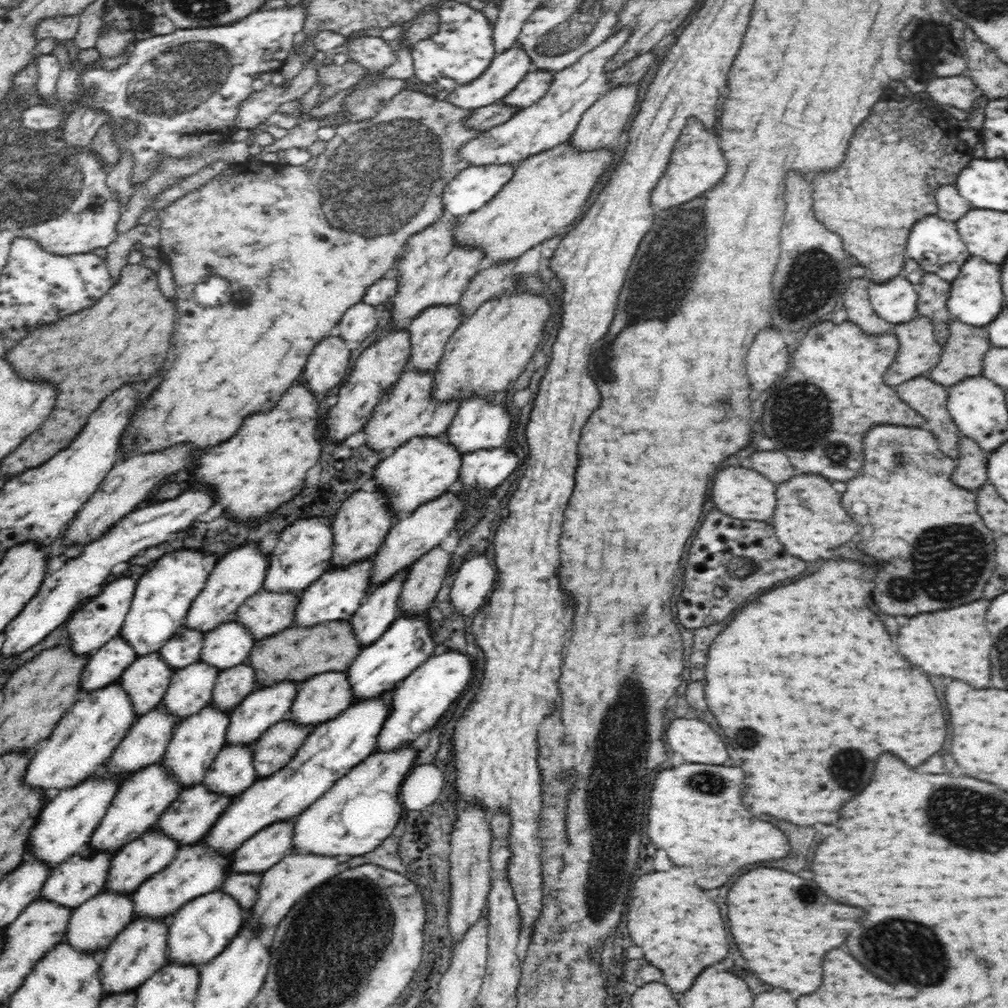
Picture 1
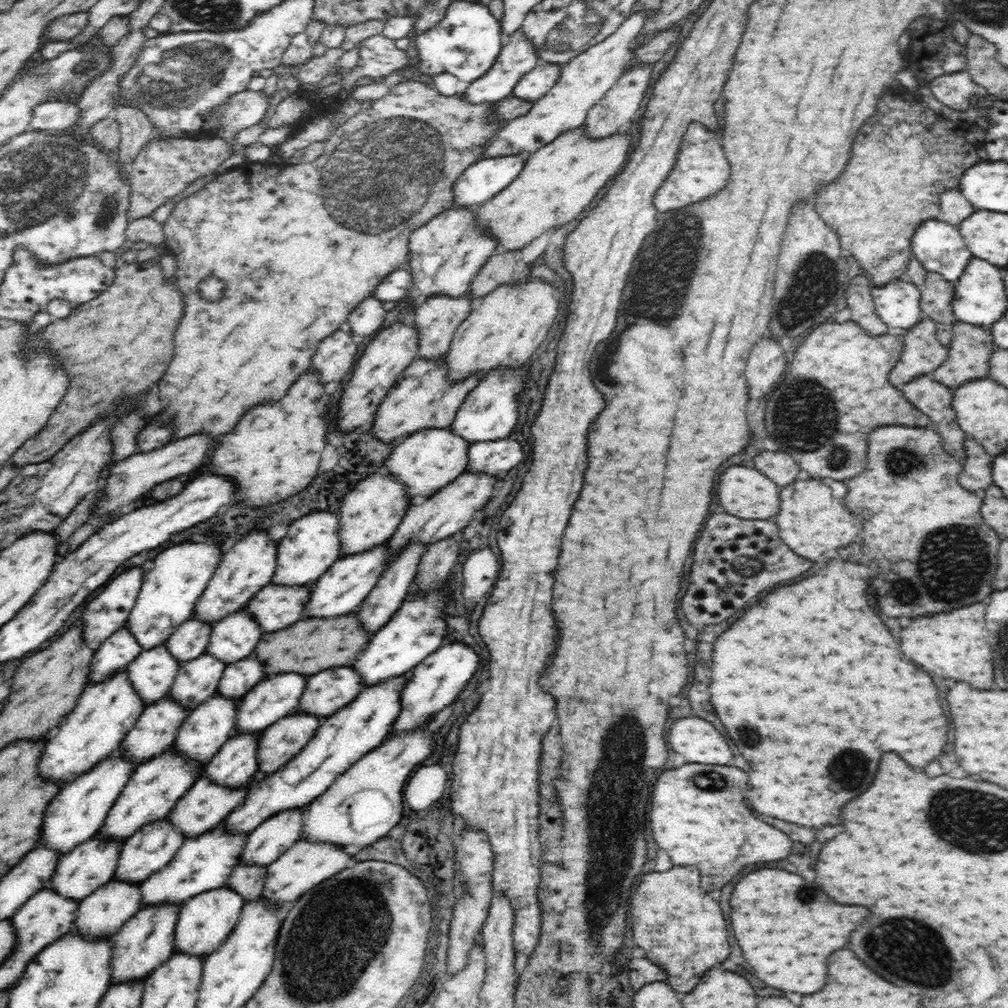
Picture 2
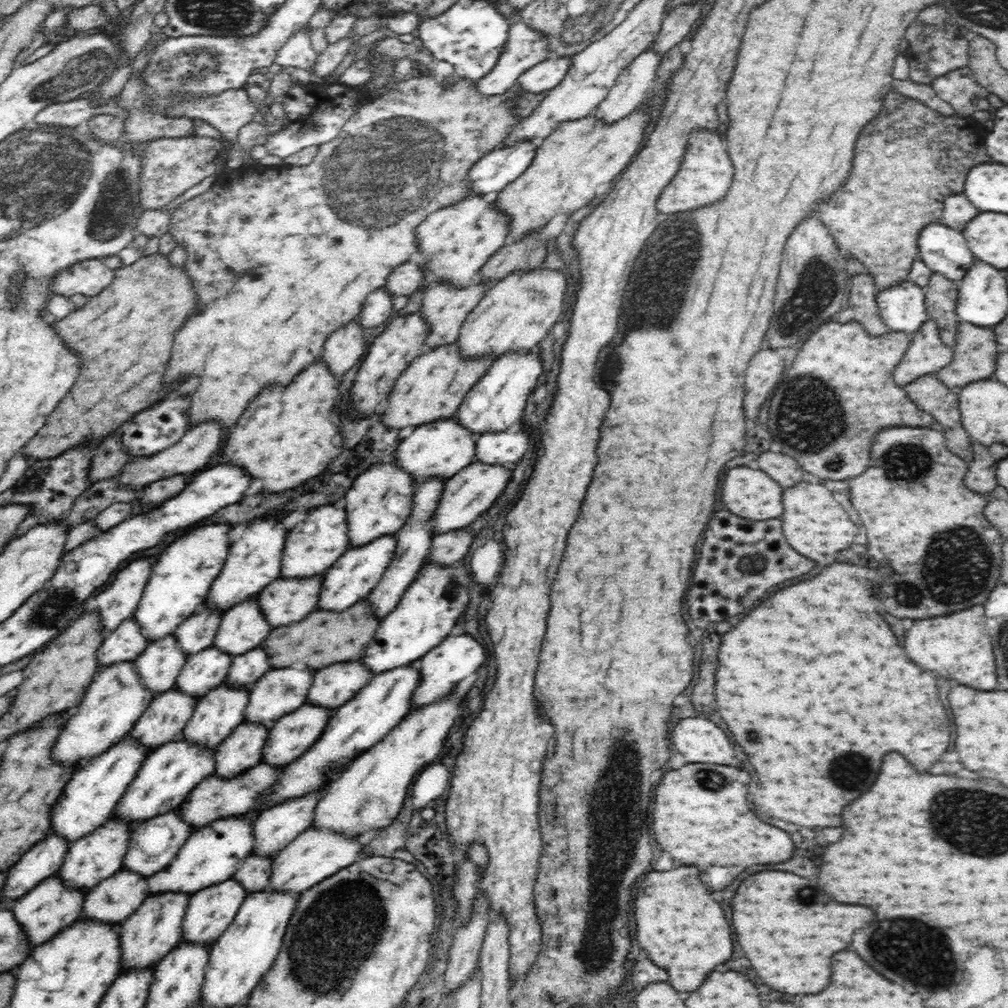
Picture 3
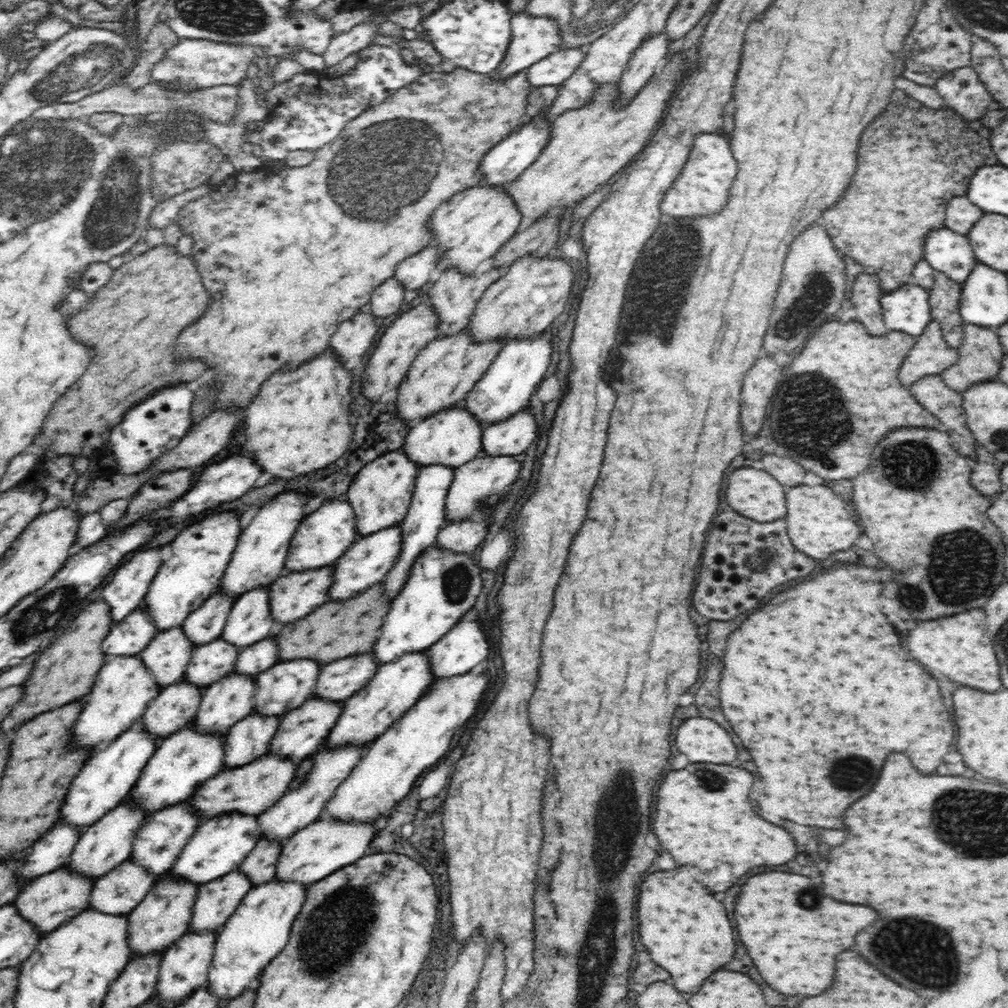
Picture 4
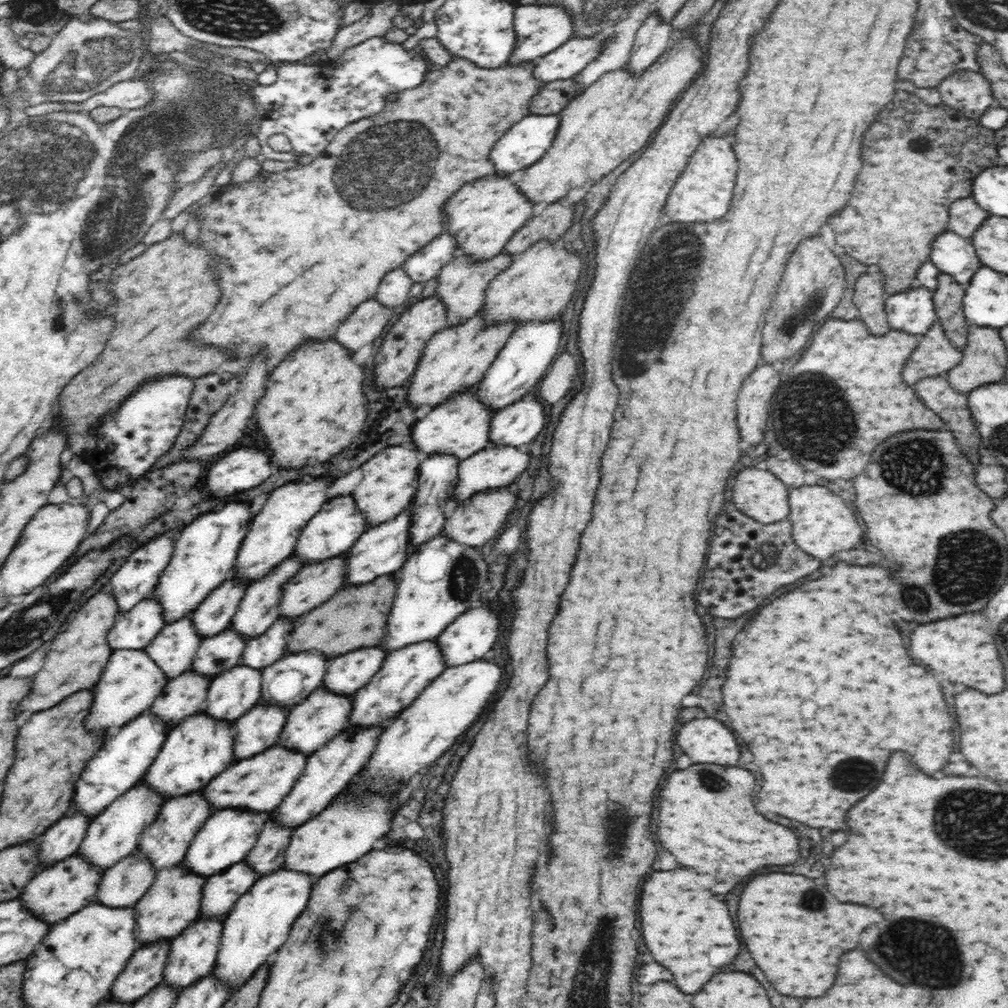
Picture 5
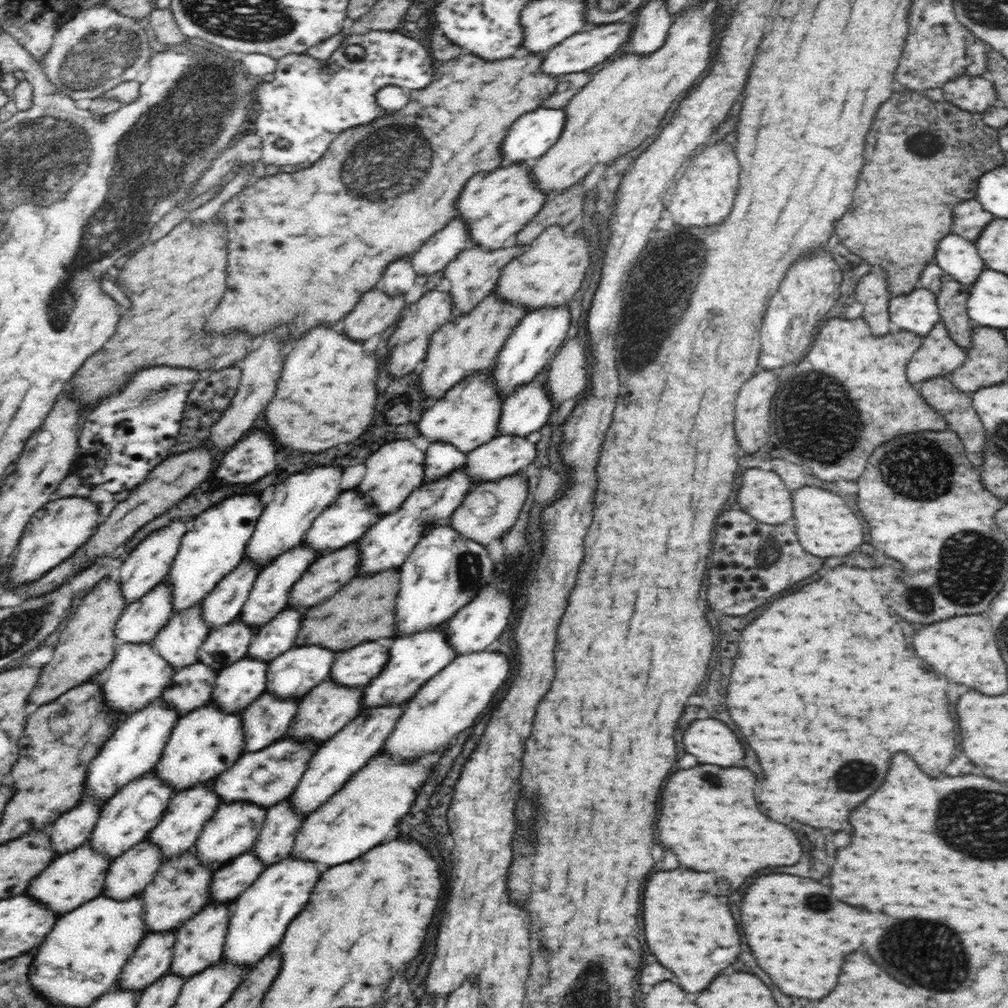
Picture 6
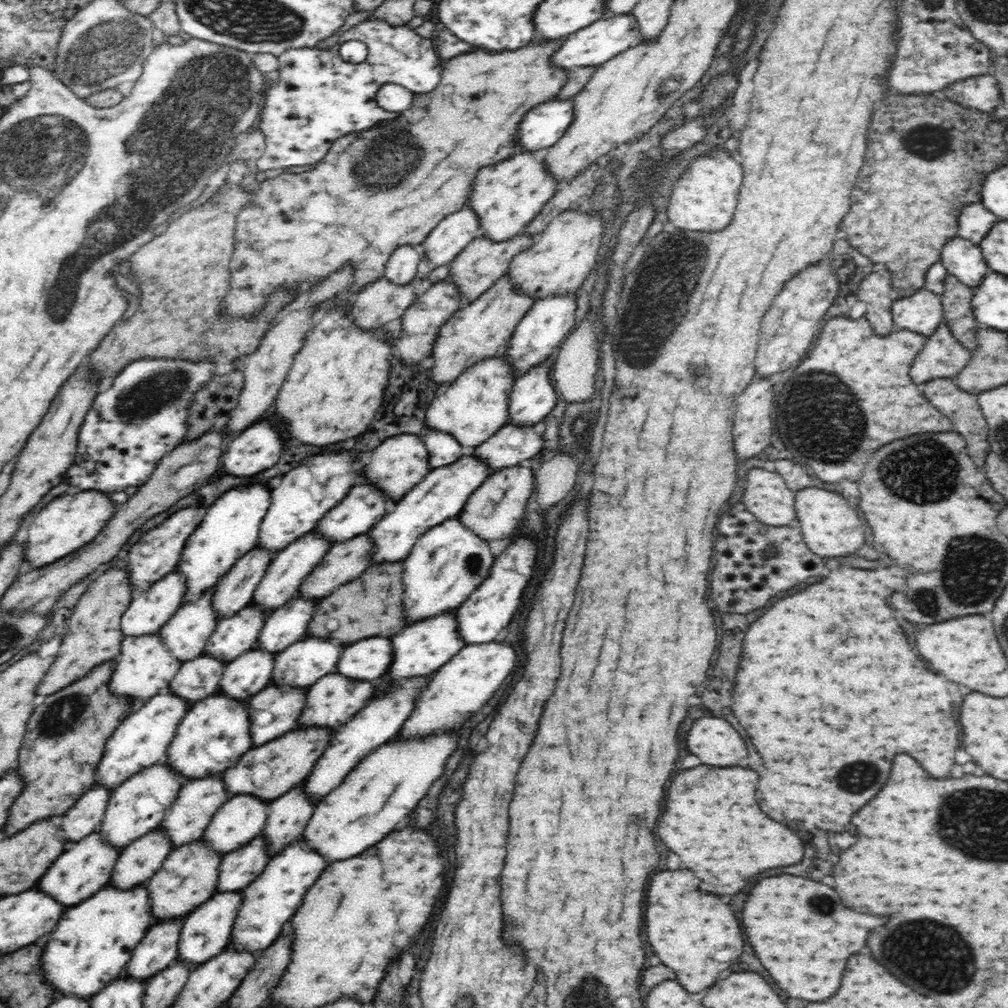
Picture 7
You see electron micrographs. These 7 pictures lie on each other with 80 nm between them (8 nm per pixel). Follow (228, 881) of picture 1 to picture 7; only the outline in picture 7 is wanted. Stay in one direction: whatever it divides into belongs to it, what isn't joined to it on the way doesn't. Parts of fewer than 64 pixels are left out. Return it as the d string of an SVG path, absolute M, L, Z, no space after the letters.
M300 782L290 792L270 802L265 827L261 832L270 857L282 852L286 846L290 846L290 842L301 838L314 812L316 801L307 796L304 785Z

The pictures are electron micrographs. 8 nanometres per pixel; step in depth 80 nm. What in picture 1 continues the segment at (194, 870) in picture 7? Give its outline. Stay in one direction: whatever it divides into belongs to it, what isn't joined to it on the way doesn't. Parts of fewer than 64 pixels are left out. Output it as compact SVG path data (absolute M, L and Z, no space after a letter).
M133 918L132 922L114 938L100 960L103 994L118 994L137 989L152 978L167 962L167 936L170 919Z

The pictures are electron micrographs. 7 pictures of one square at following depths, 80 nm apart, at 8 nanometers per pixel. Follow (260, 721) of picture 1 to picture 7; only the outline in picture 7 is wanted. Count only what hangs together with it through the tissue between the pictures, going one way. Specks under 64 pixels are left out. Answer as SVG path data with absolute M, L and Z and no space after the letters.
M304 637L298 642L287 646L286 650L275 654L276 662L274 662L270 684L275 686L293 686L294 688L311 687L318 678L334 672L336 662L340 660L340 650L343 648L344 644L340 646L339 642L329 638Z

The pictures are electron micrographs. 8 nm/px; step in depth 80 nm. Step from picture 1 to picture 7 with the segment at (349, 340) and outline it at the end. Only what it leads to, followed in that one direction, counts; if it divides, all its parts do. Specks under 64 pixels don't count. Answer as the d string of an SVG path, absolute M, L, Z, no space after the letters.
M409 244L398 246L390 255L385 266L385 276L392 284L408 284L416 277L416 266L420 260L420 255L416 248Z

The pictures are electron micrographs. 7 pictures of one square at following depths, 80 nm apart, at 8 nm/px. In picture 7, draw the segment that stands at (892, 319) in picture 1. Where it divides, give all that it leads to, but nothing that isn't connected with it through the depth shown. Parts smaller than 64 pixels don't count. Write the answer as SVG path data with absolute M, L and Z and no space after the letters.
M924 288L918 289L913 295L895 297L891 306L891 317L899 329L911 329L912 332L929 337L944 322L940 295Z

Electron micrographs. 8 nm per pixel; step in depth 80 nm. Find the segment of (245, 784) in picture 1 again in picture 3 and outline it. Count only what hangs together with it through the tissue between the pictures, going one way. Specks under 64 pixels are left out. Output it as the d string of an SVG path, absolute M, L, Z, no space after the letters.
M245 721L238 724L216 748L213 775L234 778L260 763L270 725Z

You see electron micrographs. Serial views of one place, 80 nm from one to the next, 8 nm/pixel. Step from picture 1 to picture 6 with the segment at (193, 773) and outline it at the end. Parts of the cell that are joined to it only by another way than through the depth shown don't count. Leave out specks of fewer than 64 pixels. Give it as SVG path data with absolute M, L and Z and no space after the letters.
M246 656L218 671L211 700L226 714L241 713L265 692L268 663Z

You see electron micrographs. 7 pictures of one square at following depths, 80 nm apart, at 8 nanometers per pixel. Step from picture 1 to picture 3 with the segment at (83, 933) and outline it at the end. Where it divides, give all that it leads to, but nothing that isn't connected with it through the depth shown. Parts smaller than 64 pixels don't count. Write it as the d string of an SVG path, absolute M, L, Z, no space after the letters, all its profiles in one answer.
M122 868L86 894L81 916L85 920L121 924L149 896L147 888L146 876Z

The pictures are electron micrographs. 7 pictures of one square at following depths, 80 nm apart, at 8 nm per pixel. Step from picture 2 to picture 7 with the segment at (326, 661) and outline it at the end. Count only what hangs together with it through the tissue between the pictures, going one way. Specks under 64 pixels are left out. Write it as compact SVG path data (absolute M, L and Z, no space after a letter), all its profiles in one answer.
M404 562L370 566L358 578L341 585L333 594L320 600L315 607L304 637L329 638L348 646L364 638L381 635L391 638L408 626L403 604Z

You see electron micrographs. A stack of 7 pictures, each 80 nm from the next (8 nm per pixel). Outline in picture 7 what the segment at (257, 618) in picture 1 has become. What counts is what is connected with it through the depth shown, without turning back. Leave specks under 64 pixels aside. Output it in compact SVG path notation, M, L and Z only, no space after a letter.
M369 533L356 536L342 543L336 543L328 550L323 562L320 562L320 565L302 581L302 586L300 586L296 596L302 599L320 601L333 594L341 585L358 578L372 566L372 558L374 558L374 545L372 545Z

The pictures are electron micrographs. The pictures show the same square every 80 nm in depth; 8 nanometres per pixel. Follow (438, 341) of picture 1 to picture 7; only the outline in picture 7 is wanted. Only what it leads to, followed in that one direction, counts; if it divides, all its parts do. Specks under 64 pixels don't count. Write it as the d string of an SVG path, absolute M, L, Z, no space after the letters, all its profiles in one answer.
M521 233L510 240L496 242L487 236L478 236L466 245L466 248L453 258L449 263L449 275L455 281L458 292L463 298L463 303L474 302L478 296L482 296L494 282L507 274L512 259L523 250L530 248L534 242L534 235Z

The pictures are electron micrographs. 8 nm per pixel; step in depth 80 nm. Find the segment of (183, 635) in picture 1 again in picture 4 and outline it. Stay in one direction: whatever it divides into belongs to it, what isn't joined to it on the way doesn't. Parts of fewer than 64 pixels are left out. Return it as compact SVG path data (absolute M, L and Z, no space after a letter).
M218 590L202 607L191 612L181 624L186 638L193 646L202 646L221 636L230 609L237 600Z

